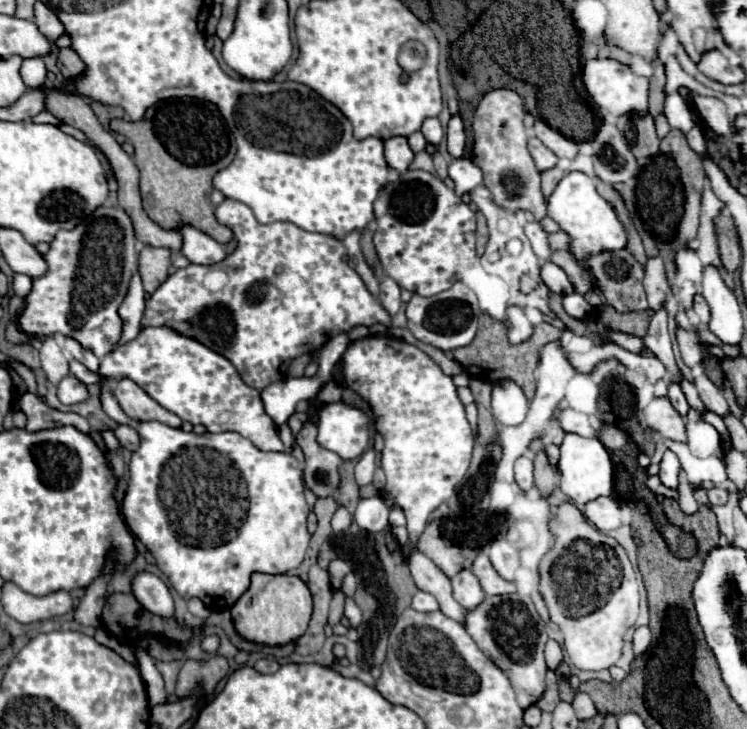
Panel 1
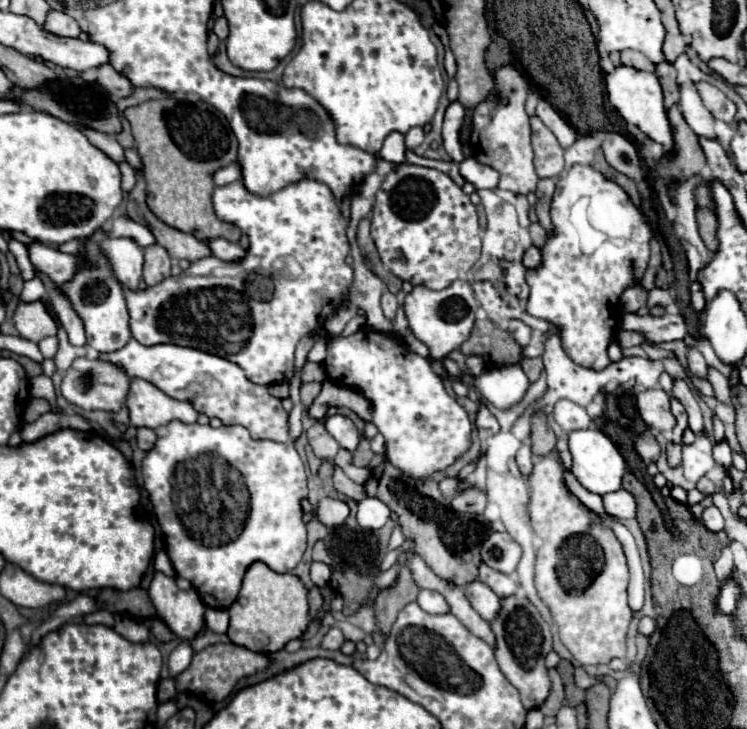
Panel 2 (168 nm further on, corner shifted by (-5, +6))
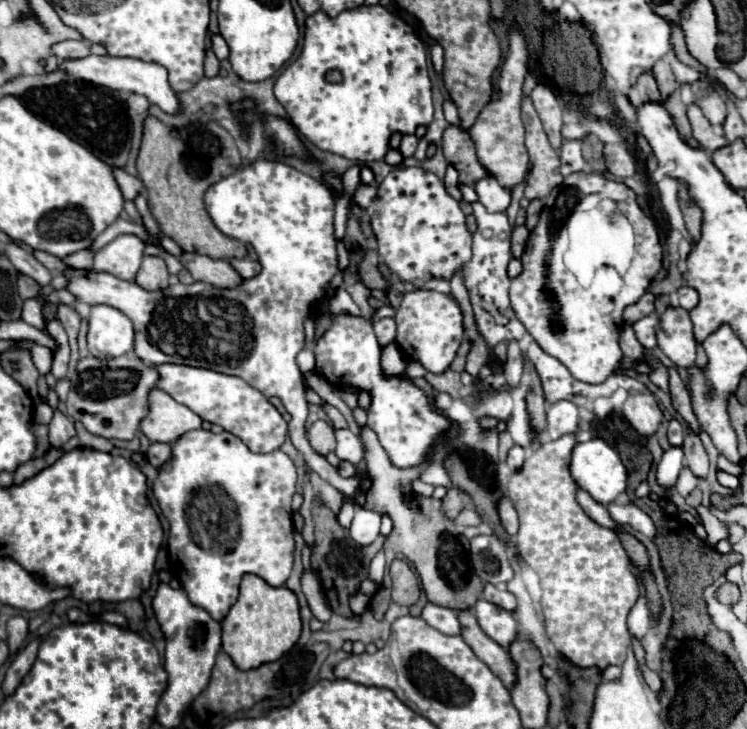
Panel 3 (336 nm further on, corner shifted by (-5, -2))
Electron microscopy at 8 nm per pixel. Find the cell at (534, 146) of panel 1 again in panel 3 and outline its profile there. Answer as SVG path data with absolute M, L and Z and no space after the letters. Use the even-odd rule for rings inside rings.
M528 98L522 100L522 120L526 126L526 148L530 154L524 196L528 200L542 200L552 192L554 186L560 186L564 180L560 174L560 158L558 152L550 146L542 122Z

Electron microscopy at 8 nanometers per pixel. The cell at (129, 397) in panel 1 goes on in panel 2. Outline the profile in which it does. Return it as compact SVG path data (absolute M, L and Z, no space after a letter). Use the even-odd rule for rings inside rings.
M134 378L128 396L130 424L136 428L160 428L172 420L180 422L196 422L198 412L190 402L174 400L154 384Z

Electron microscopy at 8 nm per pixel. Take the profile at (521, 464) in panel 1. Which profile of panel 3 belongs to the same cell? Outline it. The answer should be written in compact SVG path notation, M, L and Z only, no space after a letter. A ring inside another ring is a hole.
M514 446L514 448L508 452L506 464L508 464L508 468L510 468L512 472L518 472L518 468L522 468L524 460L526 460L526 450L524 450L522 446Z

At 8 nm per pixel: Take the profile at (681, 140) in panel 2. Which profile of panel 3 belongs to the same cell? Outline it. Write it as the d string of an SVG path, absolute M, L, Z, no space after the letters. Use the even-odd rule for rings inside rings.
M676 92L674 96L670 96L666 102L664 102L666 110L670 112L670 118L674 120L674 126L678 128L678 134L682 136L682 140L686 140L686 144L690 144L692 148L700 148L700 144L692 138L692 132L690 132L690 122L686 118L686 104L680 100L680 92Z

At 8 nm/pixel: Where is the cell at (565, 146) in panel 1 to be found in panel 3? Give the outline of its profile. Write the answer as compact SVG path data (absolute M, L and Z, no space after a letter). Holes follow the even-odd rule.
M538 84L530 96L530 100L534 102L534 108L544 124L544 130L550 138L550 144L558 150L562 146L562 106L558 102L558 98L554 96L554 92L544 86L544 84Z

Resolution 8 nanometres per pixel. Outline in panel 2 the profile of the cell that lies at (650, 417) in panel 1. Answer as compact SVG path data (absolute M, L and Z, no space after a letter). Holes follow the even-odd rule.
M644 390L636 396L636 406L642 420L658 430L672 430L676 426L676 418L670 412L670 398L664 390Z

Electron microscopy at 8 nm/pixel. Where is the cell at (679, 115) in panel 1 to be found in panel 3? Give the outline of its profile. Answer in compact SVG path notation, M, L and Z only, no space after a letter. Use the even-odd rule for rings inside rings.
M696 104L688 106L688 120L690 120L690 126L692 126L694 138L700 142L700 146L704 150L712 150L714 152L714 150L718 150L718 148L728 144L728 140L722 134L714 132L712 124L706 120L706 116L702 114L702 110Z

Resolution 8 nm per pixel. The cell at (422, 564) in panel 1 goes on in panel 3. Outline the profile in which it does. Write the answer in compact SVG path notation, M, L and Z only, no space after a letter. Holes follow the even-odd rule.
M458 612L458 620L462 624L462 638L464 642L474 650L474 654L504 682L506 688L512 688L516 674L514 664L508 656L508 650L490 640L482 628L478 626L478 620L472 612Z

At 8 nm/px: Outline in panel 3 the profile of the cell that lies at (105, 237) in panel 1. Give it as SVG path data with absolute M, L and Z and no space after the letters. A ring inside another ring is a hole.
M106 304L90 306L88 350L96 358L114 358L132 350L134 330L128 316Z

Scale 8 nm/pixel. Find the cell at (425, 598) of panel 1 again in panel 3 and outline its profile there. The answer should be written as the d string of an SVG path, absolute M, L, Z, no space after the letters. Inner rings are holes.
M426 604L422 610L422 618L442 634L454 636L460 634L460 622L456 618L456 612L452 608L442 608L438 604Z

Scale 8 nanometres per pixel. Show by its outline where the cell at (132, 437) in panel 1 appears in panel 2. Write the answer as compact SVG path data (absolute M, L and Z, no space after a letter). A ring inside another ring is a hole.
M138 428L138 446L140 446L140 450L150 452L150 450L154 448L156 440L158 440L156 430L150 430L150 428Z

